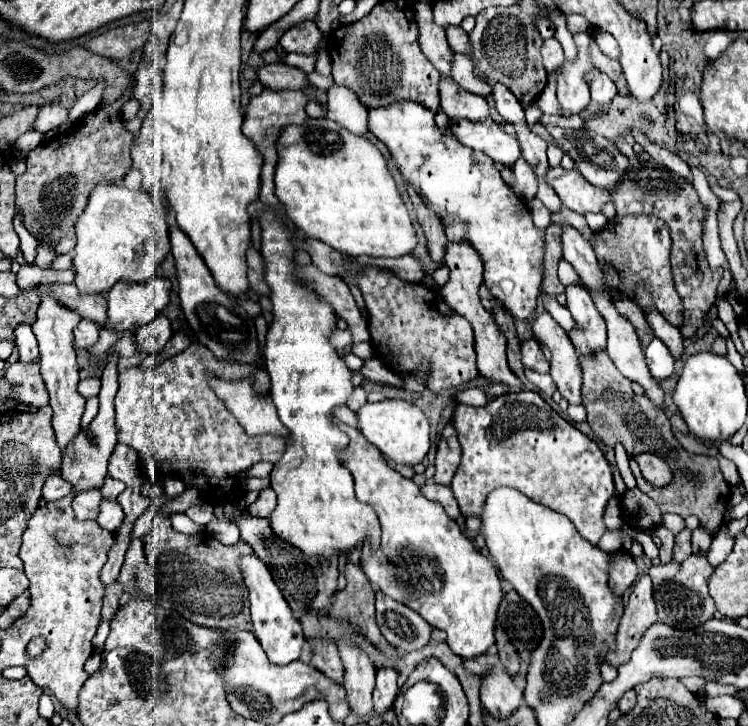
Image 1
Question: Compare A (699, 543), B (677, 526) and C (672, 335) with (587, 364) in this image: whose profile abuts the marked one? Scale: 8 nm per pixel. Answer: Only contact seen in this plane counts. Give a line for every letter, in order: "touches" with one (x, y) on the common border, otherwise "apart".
A: touches (706, 531)
B: touches (674, 513)
C: apart

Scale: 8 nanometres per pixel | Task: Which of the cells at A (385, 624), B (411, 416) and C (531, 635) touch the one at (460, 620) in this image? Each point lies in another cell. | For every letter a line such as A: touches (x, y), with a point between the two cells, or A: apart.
A: touches (407, 607)
B: touches (374, 445)
C: touches (497, 610)

